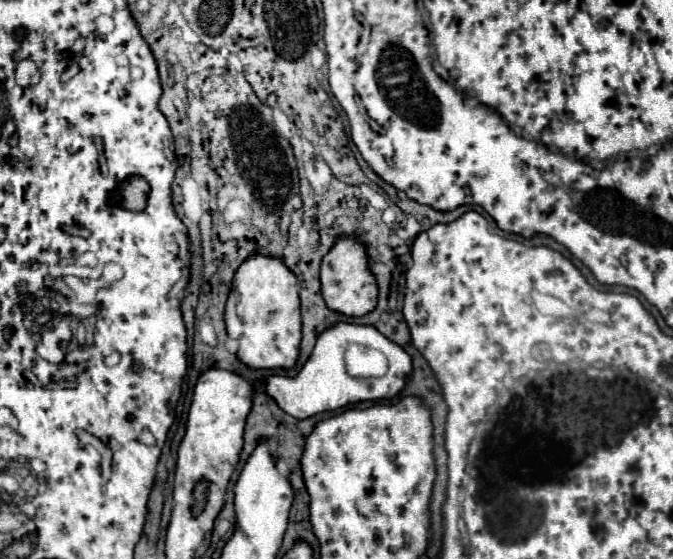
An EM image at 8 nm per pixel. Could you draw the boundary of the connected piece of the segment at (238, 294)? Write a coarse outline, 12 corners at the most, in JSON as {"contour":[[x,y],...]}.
{"contour":[[253,251],[235,271],[229,337],[253,369],[293,367],[297,277]]}

